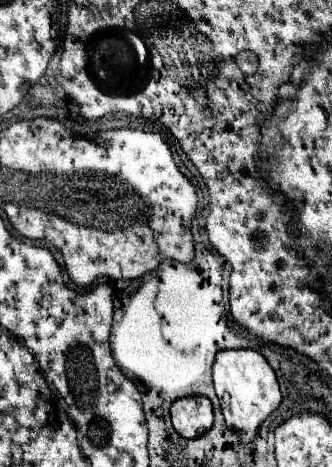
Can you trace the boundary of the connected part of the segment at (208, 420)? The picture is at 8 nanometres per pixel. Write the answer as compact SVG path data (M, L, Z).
M185 397L171 405L171 421L175 431L185 439L205 435L213 425L213 405L207 397Z

